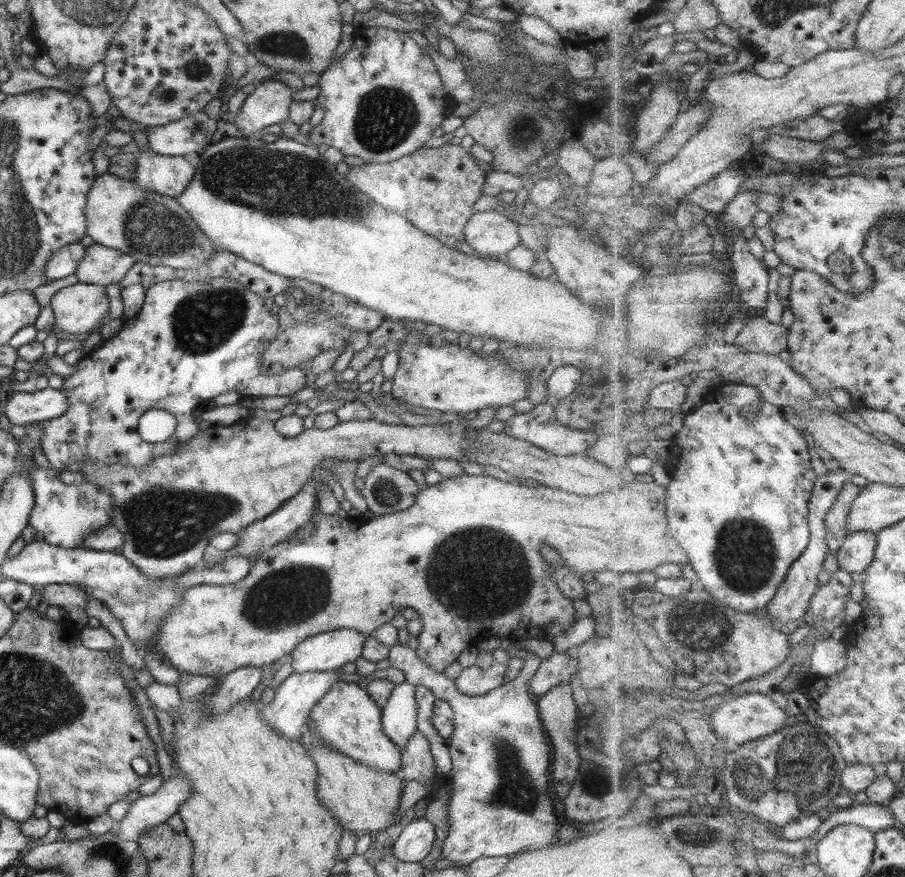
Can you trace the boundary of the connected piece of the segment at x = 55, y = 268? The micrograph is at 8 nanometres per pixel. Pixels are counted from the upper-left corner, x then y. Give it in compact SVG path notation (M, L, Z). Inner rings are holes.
M72 242L55 252L45 265L48 282L73 275L85 251L85 242Z

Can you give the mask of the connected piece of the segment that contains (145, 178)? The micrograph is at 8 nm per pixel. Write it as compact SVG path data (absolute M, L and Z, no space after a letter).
M148 148L148 152L137 149L136 173L131 181L161 196L177 199L193 178L194 168L183 157L161 156L153 153L151 148Z

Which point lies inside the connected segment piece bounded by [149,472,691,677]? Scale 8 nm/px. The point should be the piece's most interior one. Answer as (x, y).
(464, 556)

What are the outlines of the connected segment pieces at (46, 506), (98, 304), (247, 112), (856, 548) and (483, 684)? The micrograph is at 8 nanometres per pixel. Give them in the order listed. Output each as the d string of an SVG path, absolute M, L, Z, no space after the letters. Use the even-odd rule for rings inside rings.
M33 467L28 472L34 503L26 524L33 528L33 541L41 541L61 548L79 548L82 540L102 526L110 524L107 512L112 509L112 496L92 482L64 484L59 481L58 471Z
M75 283L71 286L66 286L65 288L60 288L53 296L50 298L50 303L48 304L53 312L53 326L67 332L67 334L83 334L87 330L95 327L101 327L99 322L105 318L106 320L111 320L107 317L108 313L108 300L107 294L105 293L105 287L97 286L95 284L85 284L85 283Z
M263 80L247 94L231 123L243 137L252 136L267 126L288 120L292 102L293 90L289 90L283 82Z
M870 530L850 532L842 541L842 545L836 548L836 557L840 569L849 573L866 572L867 568L875 561L875 551L879 542L877 533Z
M506 662L494 663L485 670L475 665L465 667L454 680L455 688L466 696L481 696L502 684Z

